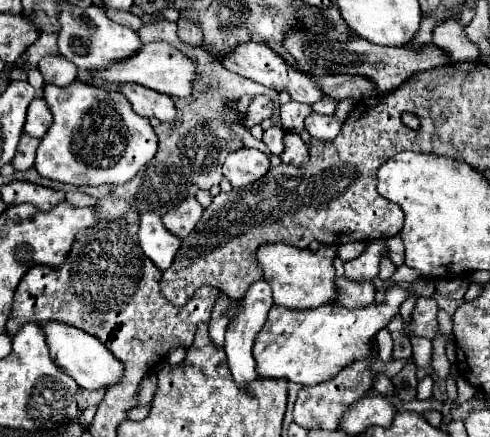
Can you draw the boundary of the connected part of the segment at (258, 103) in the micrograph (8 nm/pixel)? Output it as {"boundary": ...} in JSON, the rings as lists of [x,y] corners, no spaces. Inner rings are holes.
{"boundary":[[[256,96],[252,100],[252,104],[250,104],[250,108],[246,110],[244,124],[250,128],[250,126],[260,124],[266,118],[272,118],[272,98],[268,98],[268,96]]]}

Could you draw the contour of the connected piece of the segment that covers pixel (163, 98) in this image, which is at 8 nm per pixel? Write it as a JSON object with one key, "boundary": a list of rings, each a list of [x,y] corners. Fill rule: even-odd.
{"boundary":[[[120,84],[118,90],[128,98],[132,110],[144,118],[156,116],[160,122],[172,122],[176,118],[176,108],[168,94],[154,92],[140,84]]]}

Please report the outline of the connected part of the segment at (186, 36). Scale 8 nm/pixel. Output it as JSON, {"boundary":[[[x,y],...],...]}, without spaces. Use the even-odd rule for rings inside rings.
{"boundary":[[[178,18],[178,32],[180,32],[182,42],[192,44],[192,46],[200,46],[200,42],[202,42],[202,40],[200,40],[200,38],[202,38],[200,26],[194,24],[192,20],[188,20],[188,18]]]}

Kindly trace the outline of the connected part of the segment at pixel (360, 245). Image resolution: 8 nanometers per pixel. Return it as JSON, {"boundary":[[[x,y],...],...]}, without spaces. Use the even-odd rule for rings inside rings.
{"boundary":[[[348,242],[336,246],[336,258],[340,258],[342,262],[358,258],[362,252],[364,252],[364,242]]]}

